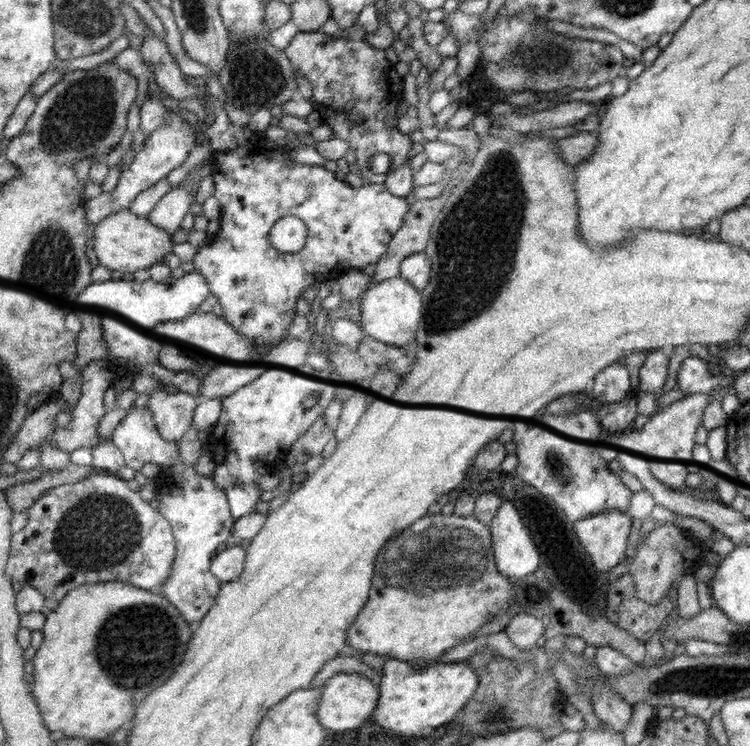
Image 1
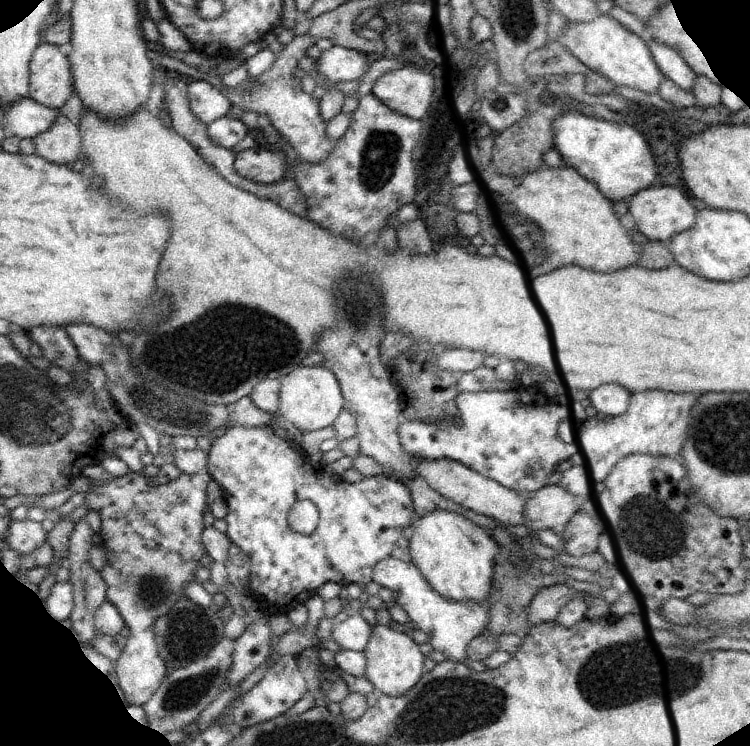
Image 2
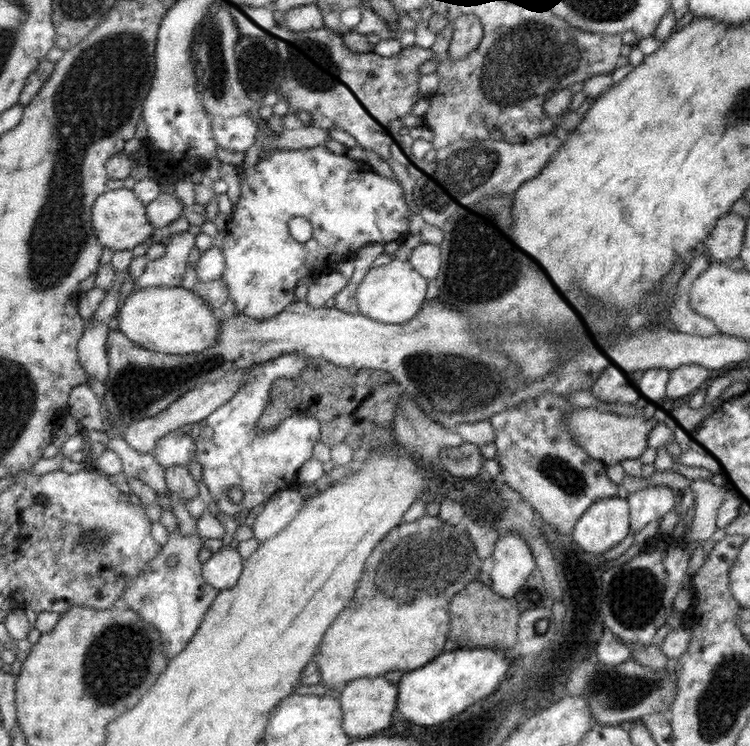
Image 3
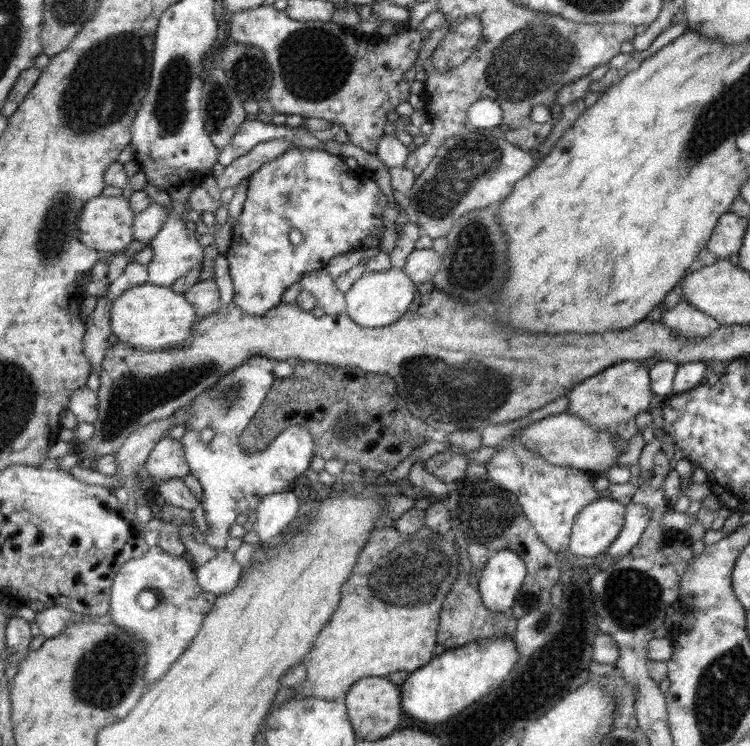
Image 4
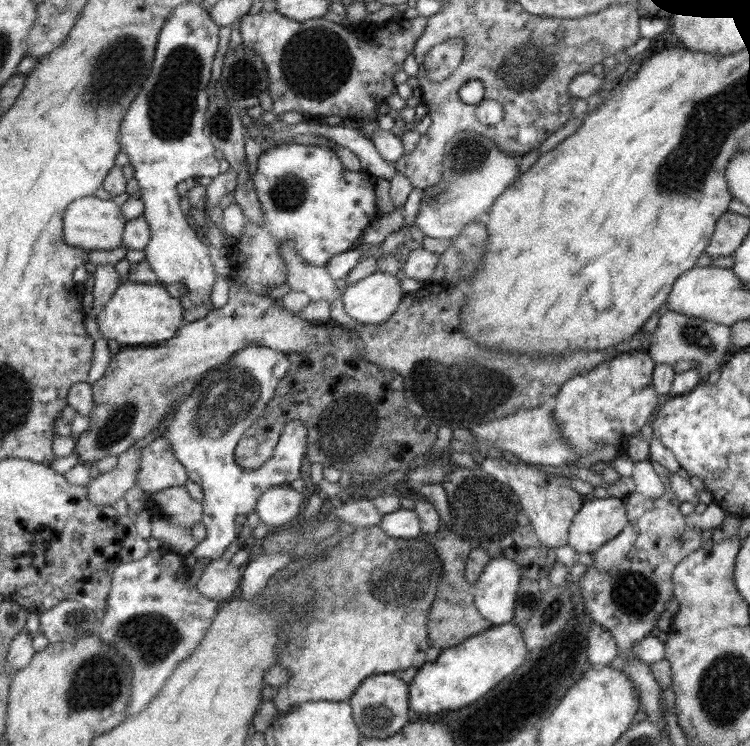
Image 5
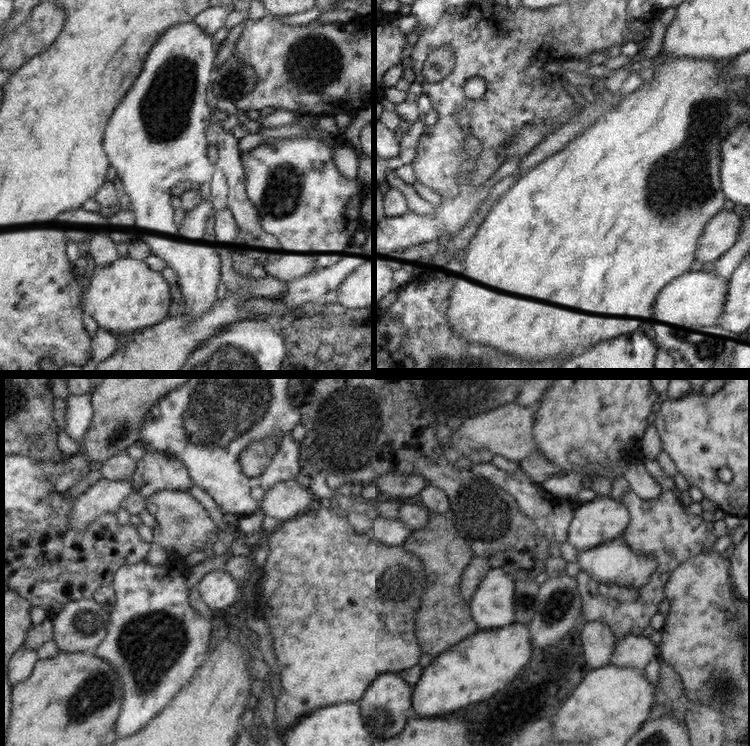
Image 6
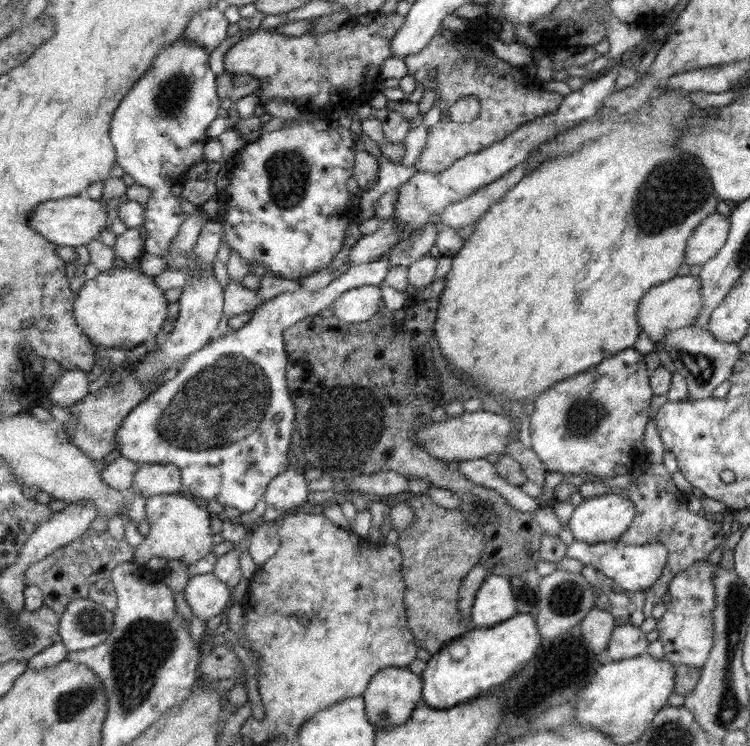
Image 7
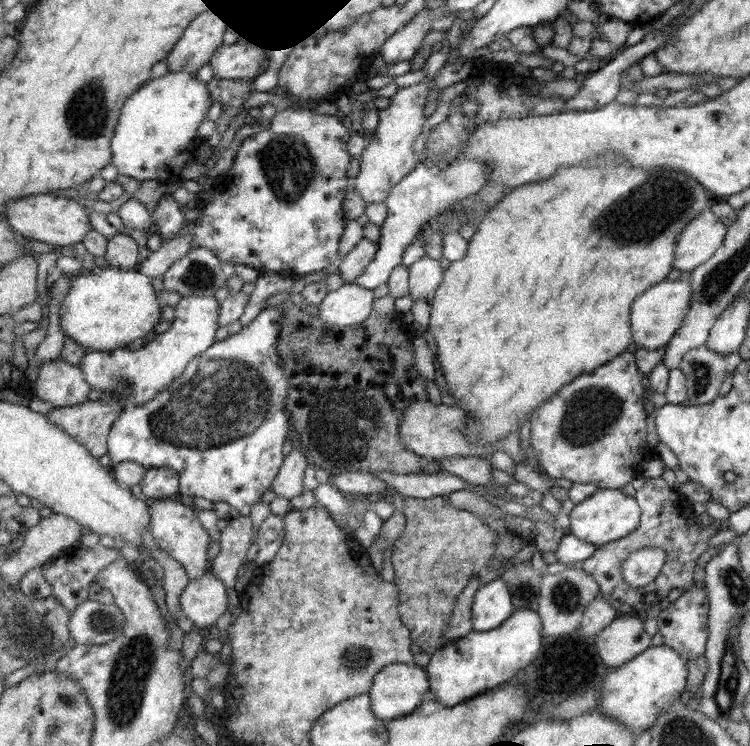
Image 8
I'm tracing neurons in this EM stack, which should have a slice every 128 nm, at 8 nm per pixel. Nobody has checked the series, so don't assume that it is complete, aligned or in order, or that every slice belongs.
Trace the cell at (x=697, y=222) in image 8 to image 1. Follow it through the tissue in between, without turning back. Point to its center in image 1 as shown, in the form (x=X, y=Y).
(x=745, y=226)

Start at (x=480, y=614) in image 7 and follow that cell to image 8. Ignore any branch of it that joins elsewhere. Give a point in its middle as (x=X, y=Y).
(x=492, y=606)

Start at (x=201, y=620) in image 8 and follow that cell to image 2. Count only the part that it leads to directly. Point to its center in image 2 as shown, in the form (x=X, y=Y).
(x=607, y=399)

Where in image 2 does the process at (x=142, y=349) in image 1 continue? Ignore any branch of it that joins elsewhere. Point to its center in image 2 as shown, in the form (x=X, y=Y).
(x=450, y=623)

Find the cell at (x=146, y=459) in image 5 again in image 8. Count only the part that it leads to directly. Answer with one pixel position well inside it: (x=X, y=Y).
(x=158, y=483)

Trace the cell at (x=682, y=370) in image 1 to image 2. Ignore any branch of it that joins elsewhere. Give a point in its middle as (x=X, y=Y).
(x=207, y=103)

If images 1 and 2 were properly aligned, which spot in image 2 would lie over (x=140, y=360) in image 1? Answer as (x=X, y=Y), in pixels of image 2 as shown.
(x=514, y=572)

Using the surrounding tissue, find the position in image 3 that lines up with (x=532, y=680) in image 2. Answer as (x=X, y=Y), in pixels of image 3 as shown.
(x=36, y=329)

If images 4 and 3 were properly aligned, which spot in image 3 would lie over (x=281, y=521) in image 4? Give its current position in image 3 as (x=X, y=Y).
(x=284, y=518)

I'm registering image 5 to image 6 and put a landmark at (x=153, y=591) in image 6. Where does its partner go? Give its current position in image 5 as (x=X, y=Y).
(x=148, y=590)

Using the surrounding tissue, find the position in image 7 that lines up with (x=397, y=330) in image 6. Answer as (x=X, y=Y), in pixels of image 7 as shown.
(x=394, y=345)

